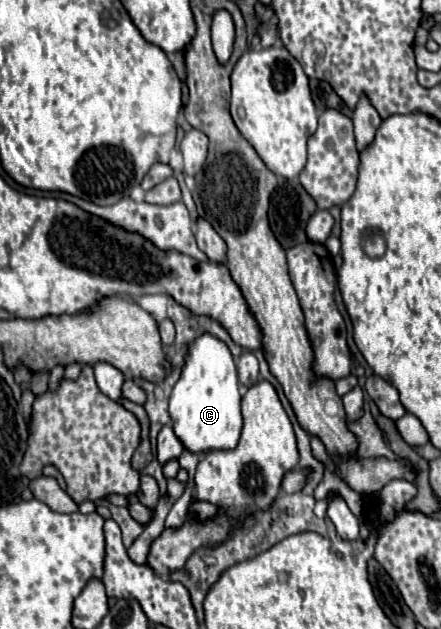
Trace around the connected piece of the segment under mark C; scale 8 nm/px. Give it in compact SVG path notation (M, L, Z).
M204 334L190 344L182 376L170 394L170 418L174 434L192 454L236 448L242 430L240 390L232 354L218 338Z

